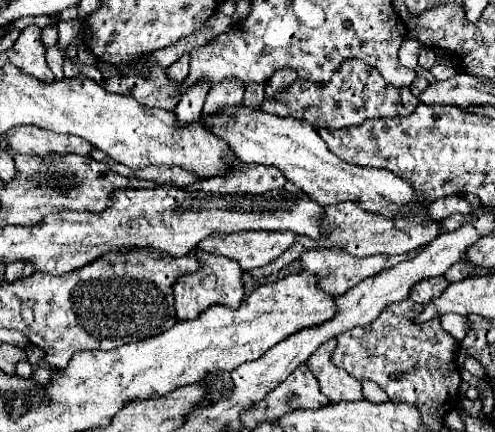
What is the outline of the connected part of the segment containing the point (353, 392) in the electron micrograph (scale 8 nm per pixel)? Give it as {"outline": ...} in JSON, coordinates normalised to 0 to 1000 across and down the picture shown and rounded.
{"outline":[[[667,785],[638,817],[622,831],[626,859],[638,868],[646,887],[646,905],[671,928],[711,928],[711,924],[735,924],[731,891],[711,868],[703,868],[695,854],[683,854],[667,840],[667,817],[679,803],[679,789]]]}

